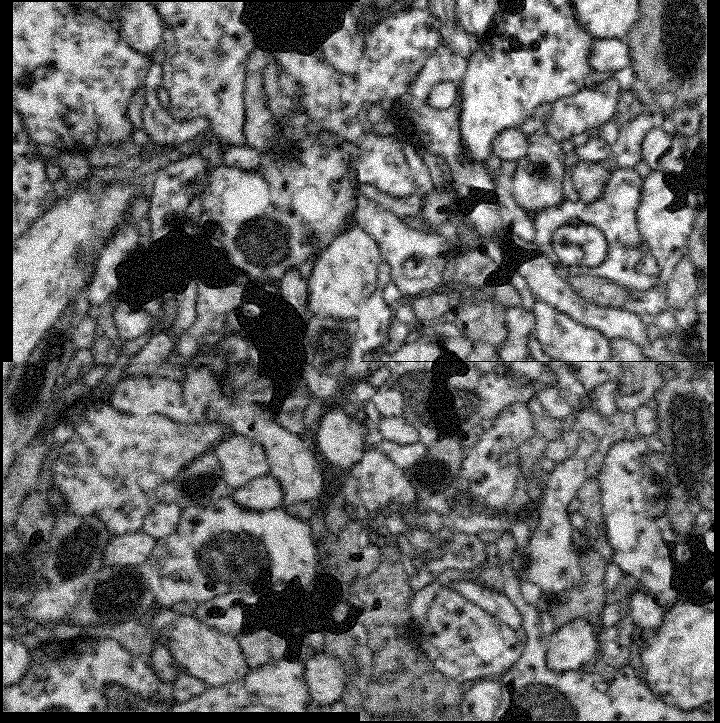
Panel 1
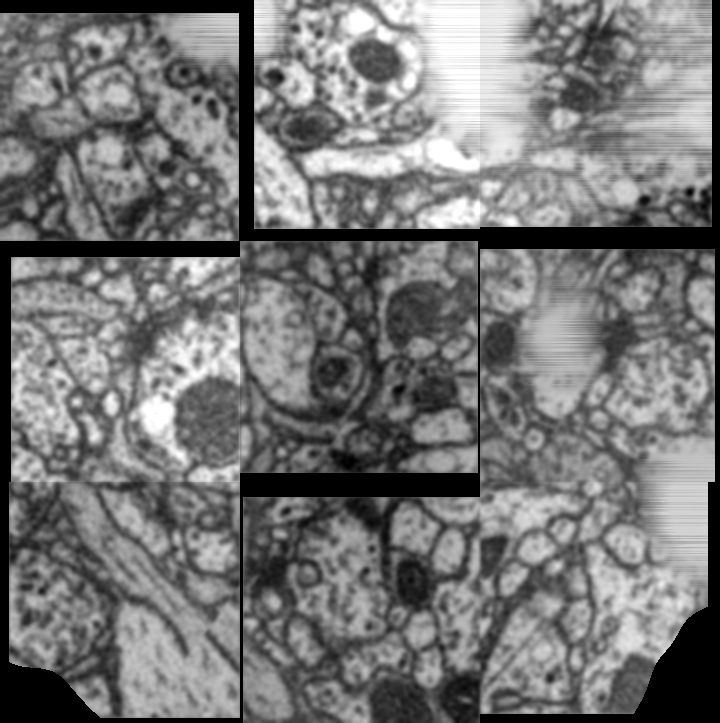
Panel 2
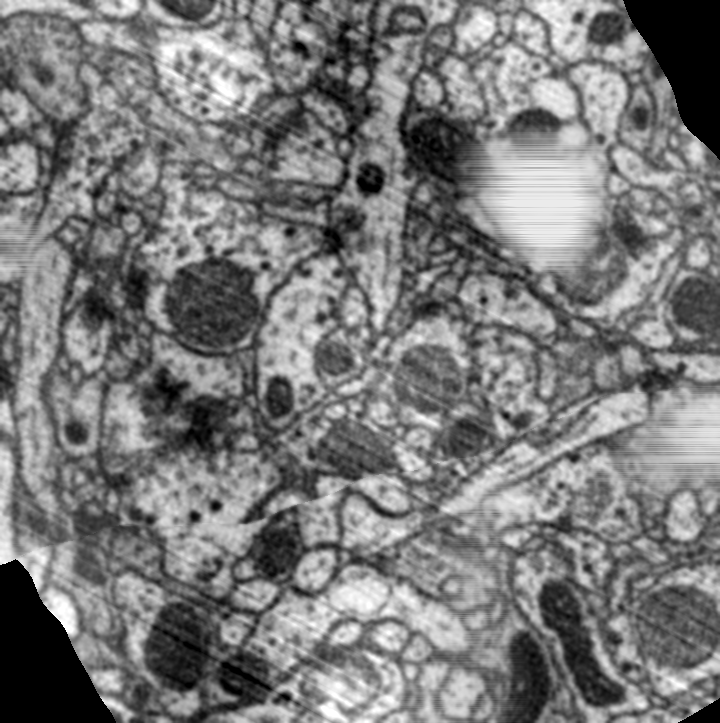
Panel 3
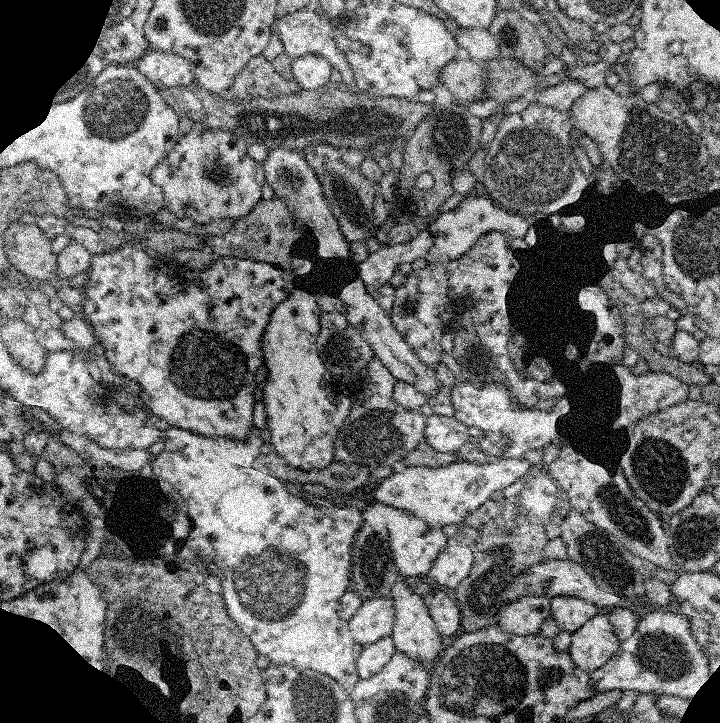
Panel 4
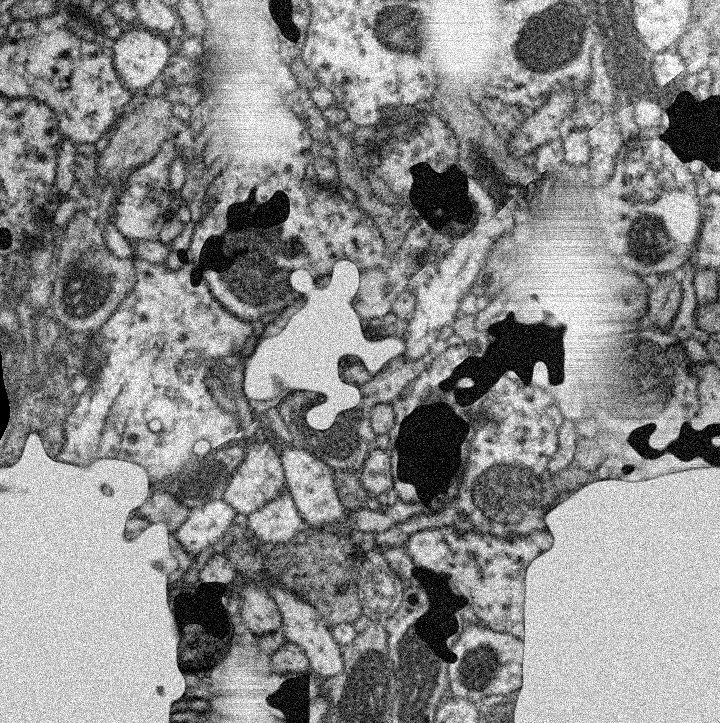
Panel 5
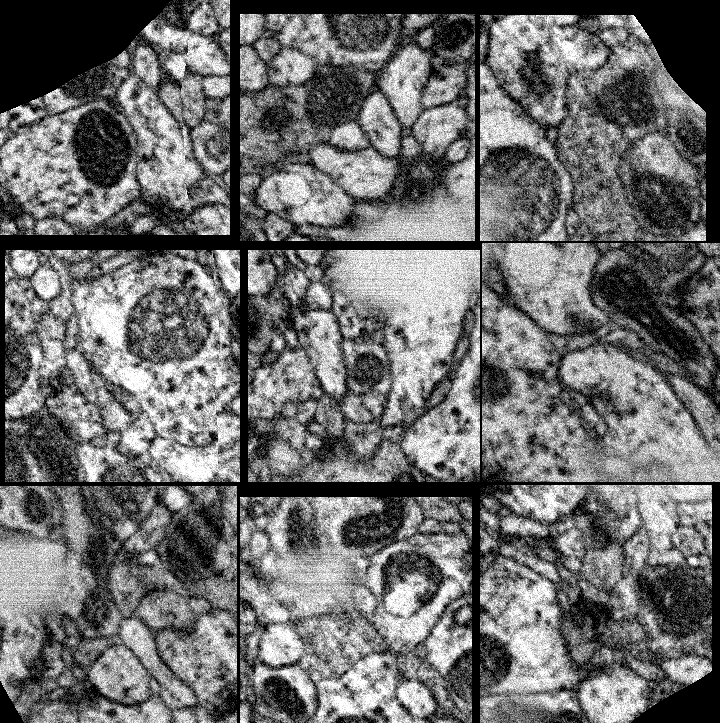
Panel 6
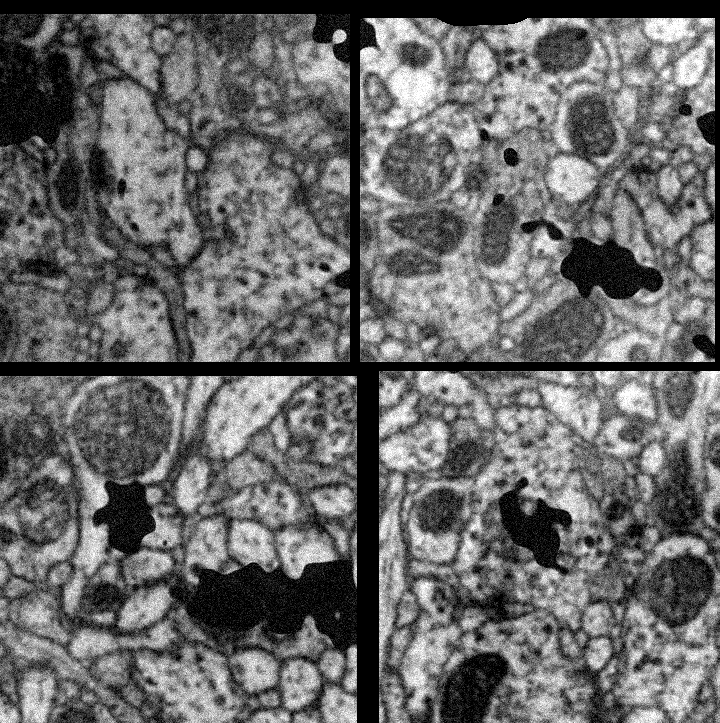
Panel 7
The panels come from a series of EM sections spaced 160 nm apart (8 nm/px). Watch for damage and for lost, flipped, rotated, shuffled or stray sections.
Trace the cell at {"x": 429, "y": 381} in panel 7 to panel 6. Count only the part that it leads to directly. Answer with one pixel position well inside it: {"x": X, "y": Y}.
{"x": 292, "y": 377}

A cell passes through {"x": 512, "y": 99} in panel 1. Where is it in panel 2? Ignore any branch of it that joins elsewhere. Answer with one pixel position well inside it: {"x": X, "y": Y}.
{"x": 197, "y": 117}

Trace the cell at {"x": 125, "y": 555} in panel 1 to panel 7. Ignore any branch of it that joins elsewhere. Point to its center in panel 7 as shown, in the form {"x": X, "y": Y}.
{"x": 145, "y": 566}

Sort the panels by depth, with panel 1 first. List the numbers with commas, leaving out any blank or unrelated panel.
1, 2, 3, 5, 4, 6, 7

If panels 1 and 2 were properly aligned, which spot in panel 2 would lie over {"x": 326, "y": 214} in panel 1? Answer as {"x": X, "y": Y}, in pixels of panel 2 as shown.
{"x": 214, "y": 348}

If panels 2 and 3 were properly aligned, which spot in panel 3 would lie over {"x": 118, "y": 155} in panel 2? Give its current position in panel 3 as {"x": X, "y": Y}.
{"x": 307, "y": 40}

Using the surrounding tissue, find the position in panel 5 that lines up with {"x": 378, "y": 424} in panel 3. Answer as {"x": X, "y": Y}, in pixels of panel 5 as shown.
{"x": 375, "y": 420}

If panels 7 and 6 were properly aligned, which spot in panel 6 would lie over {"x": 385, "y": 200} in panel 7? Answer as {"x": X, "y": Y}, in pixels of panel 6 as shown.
{"x": 420, "y": 532}

